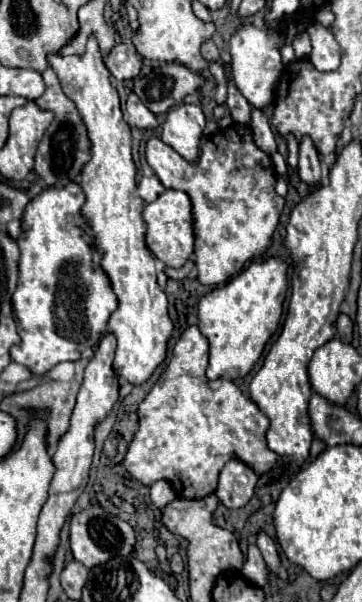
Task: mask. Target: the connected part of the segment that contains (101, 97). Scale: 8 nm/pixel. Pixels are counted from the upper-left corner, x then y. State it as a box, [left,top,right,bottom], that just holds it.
[48,37,174,385]

